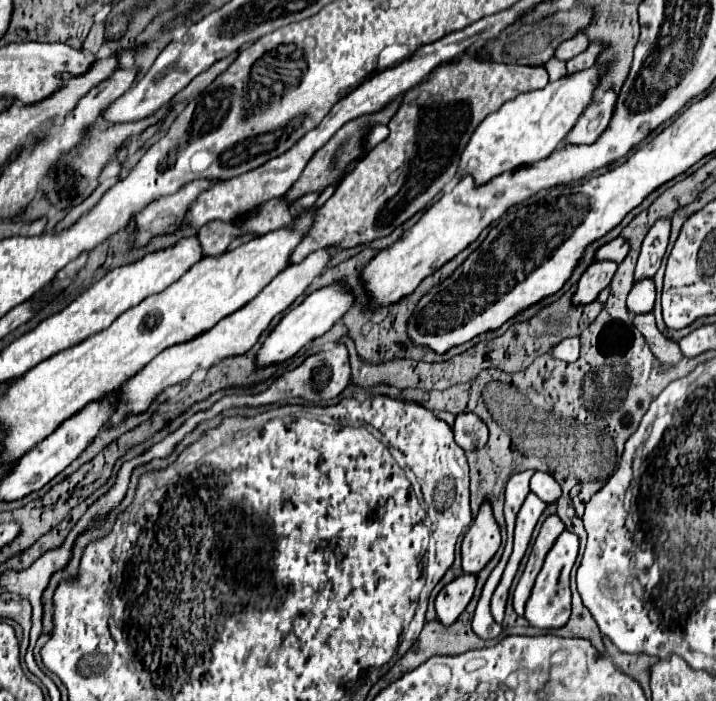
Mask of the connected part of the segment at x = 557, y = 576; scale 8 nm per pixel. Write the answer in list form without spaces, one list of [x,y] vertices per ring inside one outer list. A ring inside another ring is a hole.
[[[564,530],[558,540],[554,542],[554,546],[550,548],[546,560],[544,560],[544,566],[536,578],[536,584],[534,584],[534,590],[532,590],[532,596],[528,598],[526,602],[526,614],[524,618],[536,626],[536,628],[542,628],[542,630],[550,630],[550,628],[562,628],[568,618],[570,618],[570,570],[576,562],[576,556],[578,556],[578,544],[580,544],[580,538],[570,532],[570,530]]]

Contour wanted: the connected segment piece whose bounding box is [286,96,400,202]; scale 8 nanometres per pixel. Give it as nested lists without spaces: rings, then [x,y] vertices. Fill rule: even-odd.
[[[398,96],[396,100],[392,100],[384,110],[374,112],[374,114],[368,114],[368,116],[362,116],[362,118],[358,118],[358,120],[354,120],[354,122],[348,122],[344,128],[340,128],[340,130],[330,138],[330,142],[326,142],[326,146],[322,146],[322,150],[318,150],[318,152],[310,158],[310,162],[306,164],[306,168],[304,168],[302,176],[298,178],[298,182],[292,186],[292,190],[286,192],[288,202],[294,202],[298,196],[302,196],[302,194],[306,194],[306,192],[322,192],[328,184],[336,182],[336,180],[342,176],[344,166],[346,166],[350,160],[358,158],[358,154],[362,152],[362,150],[360,150],[360,138],[362,138],[364,130],[366,130],[372,122],[388,124],[388,120],[392,118],[394,110],[398,108],[398,102],[400,102],[400,96]]]

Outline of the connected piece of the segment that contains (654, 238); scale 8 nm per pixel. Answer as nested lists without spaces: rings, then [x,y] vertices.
[[[660,218],[654,222],[654,226],[650,226],[638,256],[636,280],[642,276],[654,276],[658,272],[660,260],[668,246],[668,236],[670,236],[670,218]]]

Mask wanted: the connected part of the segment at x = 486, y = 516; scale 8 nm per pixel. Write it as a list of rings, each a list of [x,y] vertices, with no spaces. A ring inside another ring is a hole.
[[[488,500],[482,502],[472,526],[464,534],[462,542],[462,568],[464,572],[478,574],[500,546],[500,528],[494,520]]]

